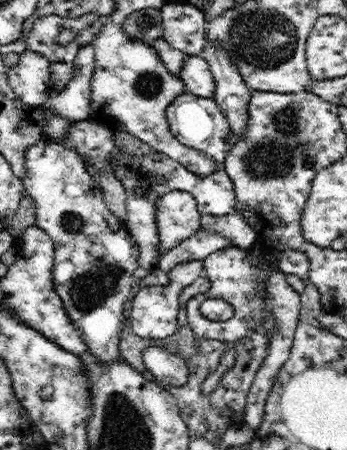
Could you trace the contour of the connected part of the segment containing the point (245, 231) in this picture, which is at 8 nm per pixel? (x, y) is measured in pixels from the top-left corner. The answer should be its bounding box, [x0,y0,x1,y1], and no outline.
[200,211,256,251]

